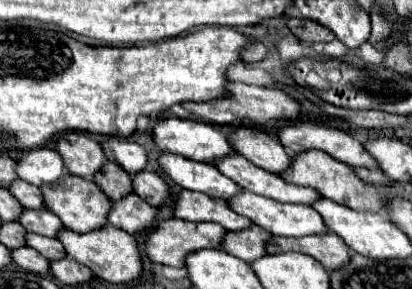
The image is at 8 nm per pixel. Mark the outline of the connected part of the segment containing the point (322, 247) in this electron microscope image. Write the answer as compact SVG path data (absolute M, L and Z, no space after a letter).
M327 233L323 237L273 237L269 243L269 251L297 251L315 257L323 265L327 265L329 271L335 271L351 261L351 249L345 245L341 237L335 237L335 233Z

